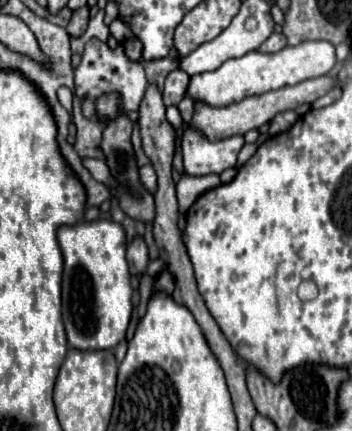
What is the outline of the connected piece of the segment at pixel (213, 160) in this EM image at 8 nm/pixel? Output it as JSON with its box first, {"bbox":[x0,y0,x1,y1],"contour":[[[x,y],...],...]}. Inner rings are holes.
{"bbox":[182,129,244,177],"contour":[[[194,129],[182,137],[184,171],[192,177],[204,177],[210,173],[222,173],[226,167],[236,167],[236,155],[244,145],[244,137],[236,135],[230,139],[210,142]]]}

